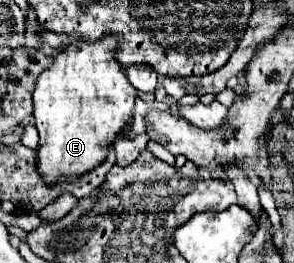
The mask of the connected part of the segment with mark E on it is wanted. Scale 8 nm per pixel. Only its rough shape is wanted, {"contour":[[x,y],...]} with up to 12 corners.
{"contour":[[114,34],[74,38],[34,88],[38,172],[106,158],[138,90]]}

